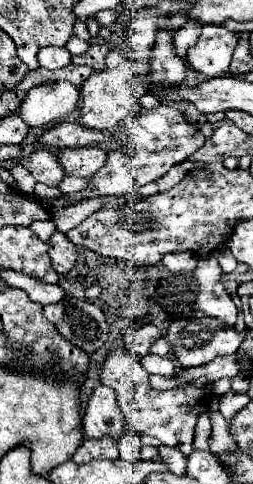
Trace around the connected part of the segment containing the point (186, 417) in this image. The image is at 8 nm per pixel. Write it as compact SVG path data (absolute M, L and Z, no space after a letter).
M127 348L111 350L101 370L101 384L115 390L117 404L139 434L149 434L161 440L161 444L177 448L185 456L193 452L193 432L197 418L209 410L209 400L213 396L209 388L203 390L195 384L185 384L173 390L153 390L149 386L149 374L141 368L141 362L133 358L131 352L127 352Z

